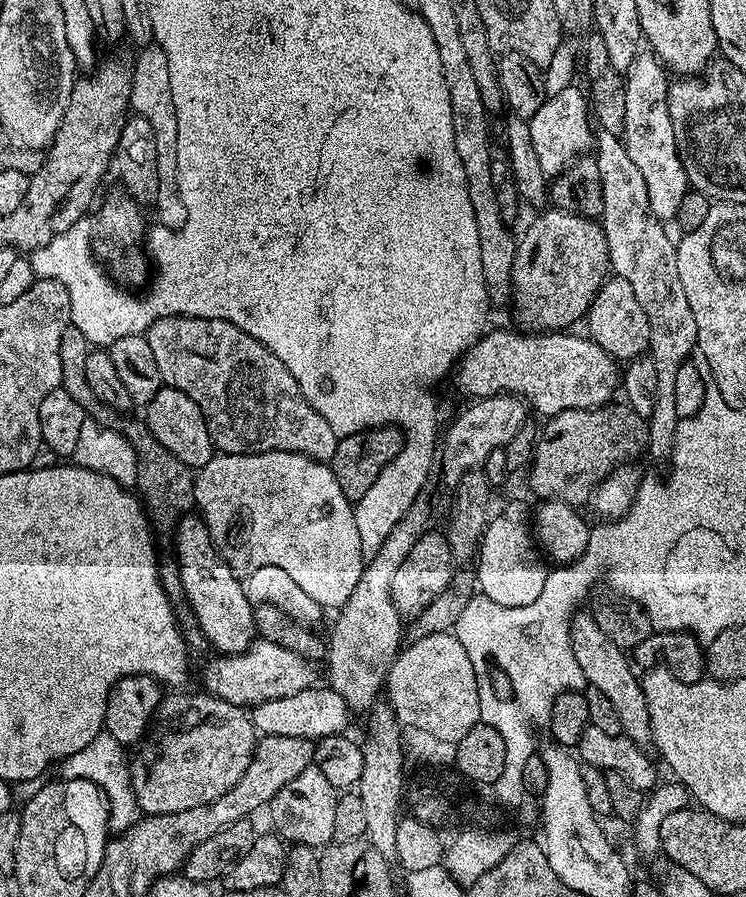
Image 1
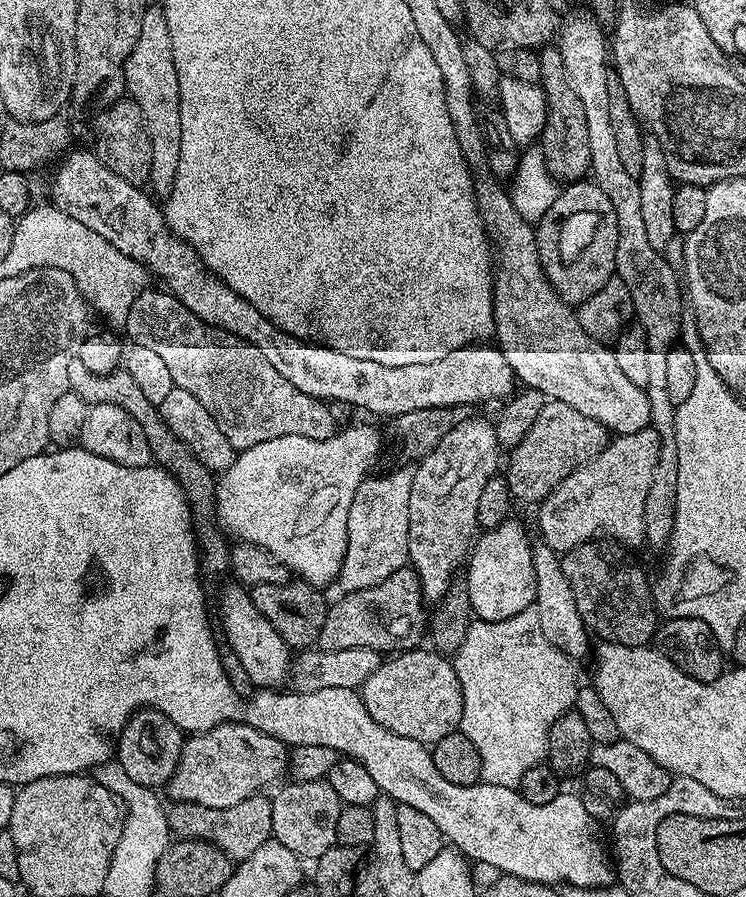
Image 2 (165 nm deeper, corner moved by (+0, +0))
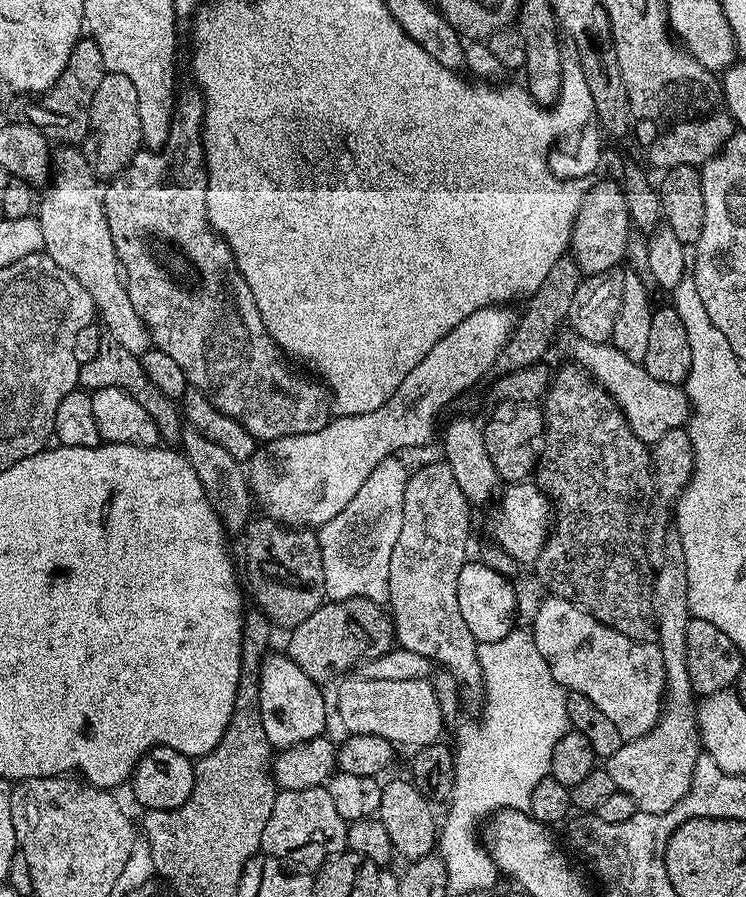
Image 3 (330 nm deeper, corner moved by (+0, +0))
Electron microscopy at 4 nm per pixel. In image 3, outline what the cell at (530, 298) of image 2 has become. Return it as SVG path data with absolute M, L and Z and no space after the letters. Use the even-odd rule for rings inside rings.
M575 334L569 337L568 352L573 356L569 357L589 373L599 387L612 395L613 402L622 410L630 430L638 434L643 444L651 446L658 438L662 438L662 434L670 434L670 430L687 425L690 405L688 393L681 385L658 382L658 378L650 378L643 364L630 362L630 358L626 358L626 354L622 354L622 350L615 348L611 342L595 344L586 342Z

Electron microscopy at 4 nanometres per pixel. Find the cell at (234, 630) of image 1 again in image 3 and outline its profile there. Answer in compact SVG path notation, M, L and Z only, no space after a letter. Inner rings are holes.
M269 654L264 657L260 671L260 705L262 706L262 727L273 749L283 750L310 742L325 735L330 704L324 701L321 685L303 673L296 662L287 654Z

